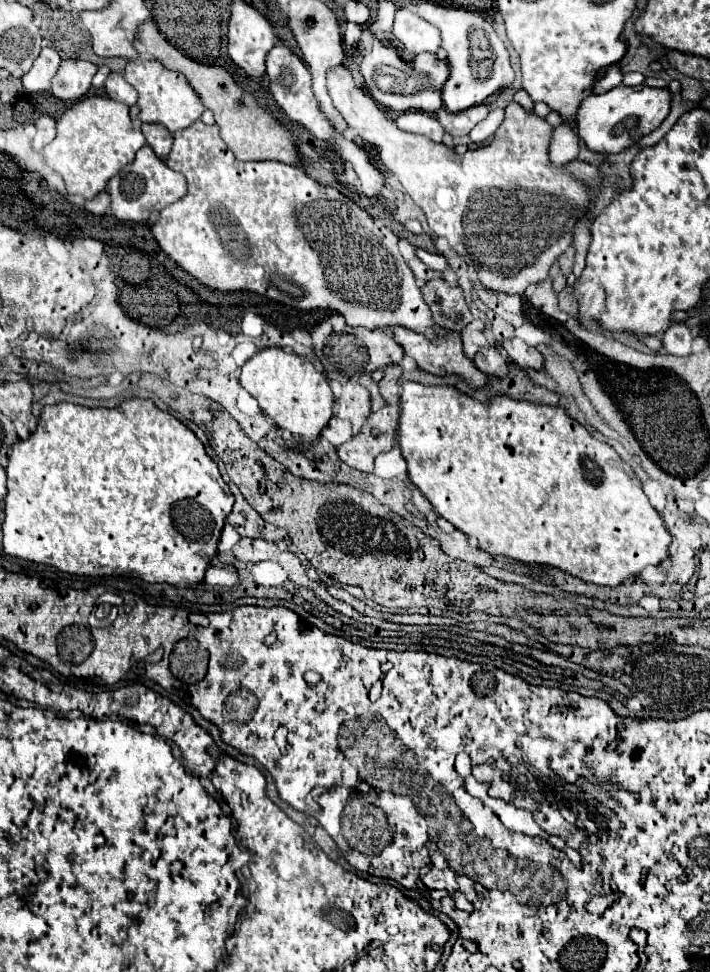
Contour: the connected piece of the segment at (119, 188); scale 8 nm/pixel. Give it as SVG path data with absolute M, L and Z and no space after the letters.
M144 145L136 153L134 163L126 165L114 179L110 179L108 189L110 189L110 197L112 197L110 209L118 221L144 223L152 215L160 213L166 205L178 201L182 193L186 193L186 179L180 173L172 171L162 159L158 159L154 155L154 151L148 145Z

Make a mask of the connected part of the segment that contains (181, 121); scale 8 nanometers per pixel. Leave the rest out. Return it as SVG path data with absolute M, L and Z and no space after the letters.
M156 59L152 61L130 61L124 69L124 77L126 81L138 91L138 119L140 121L158 121L164 123L168 127L168 131L178 131L182 127L192 125L196 119L200 119L204 107L198 99L198 95L194 95L194 89L186 83L186 77L174 71L168 71L162 67L162 63L158 63Z

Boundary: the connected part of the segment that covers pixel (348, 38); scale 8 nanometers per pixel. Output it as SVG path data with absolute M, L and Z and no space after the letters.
M346 23L344 31L344 53L354 53L357 50L358 39L362 35L362 27L358 23Z

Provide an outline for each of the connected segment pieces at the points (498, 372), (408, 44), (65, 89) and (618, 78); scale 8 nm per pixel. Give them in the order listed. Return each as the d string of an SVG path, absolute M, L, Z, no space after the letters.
M490 347L490 349L480 349L480 353L476 355L474 359L474 365L490 375L490 377L506 377L508 375L508 365L506 365L506 359L498 353L496 347Z
M404 7L396 13L392 33L402 41L402 45L412 53L436 53L440 49L440 31L414 13L412 7Z
M62 61L52 77L50 93L62 101L82 97L90 89L96 69L98 67L90 61Z
M612 65L612 67L608 67L606 75L596 83L594 93L604 93L604 91L608 91L608 89L612 89L614 85L620 85L620 83L622 83L622 71L620 71L620 67Z

